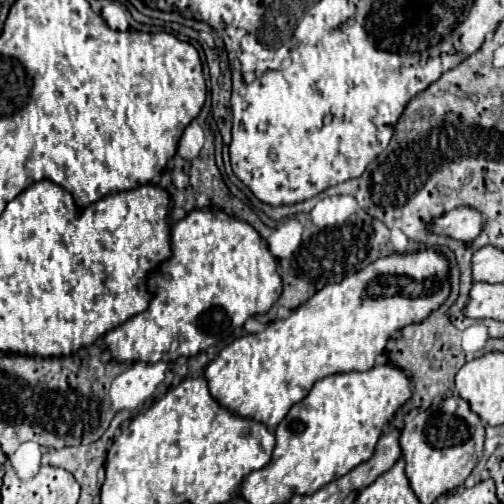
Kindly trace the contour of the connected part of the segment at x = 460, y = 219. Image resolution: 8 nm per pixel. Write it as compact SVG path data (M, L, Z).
M457 207L431 221L429 231L459 241L473 241L481 233L483 217L473 207Z

